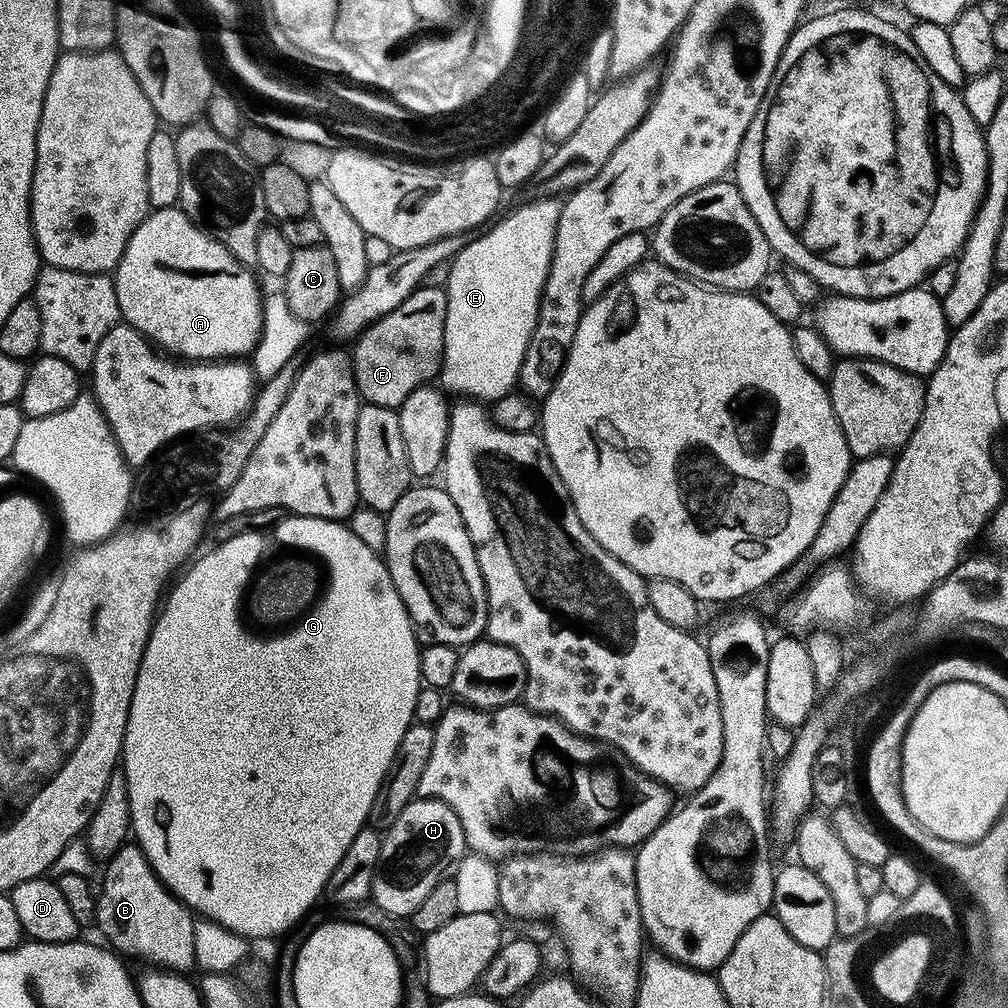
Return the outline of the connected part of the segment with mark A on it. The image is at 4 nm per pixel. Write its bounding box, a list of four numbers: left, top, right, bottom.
[114,207,263,362]

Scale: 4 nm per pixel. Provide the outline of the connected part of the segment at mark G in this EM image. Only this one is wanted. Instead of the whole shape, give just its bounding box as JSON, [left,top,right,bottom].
[122,514,422,938]

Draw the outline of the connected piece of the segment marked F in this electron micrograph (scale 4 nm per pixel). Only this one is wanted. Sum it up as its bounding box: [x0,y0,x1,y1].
[350,286,448,409]

